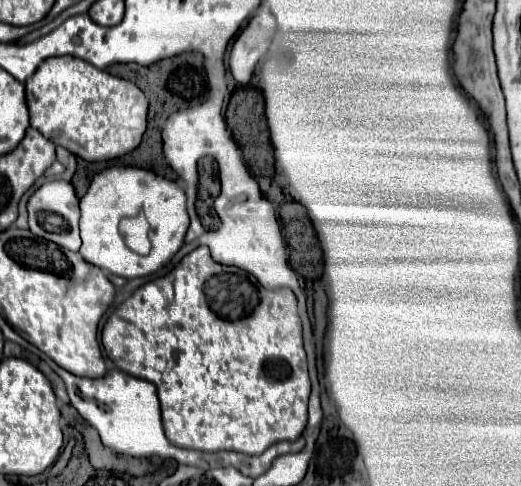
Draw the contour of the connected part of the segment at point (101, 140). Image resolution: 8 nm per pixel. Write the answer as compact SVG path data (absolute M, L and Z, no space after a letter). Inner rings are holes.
M76 56L44 60L24 86L30 126L44 138L88 162L124 156L142 140L148 114L148 100L142 90L136 84L110 76Z

